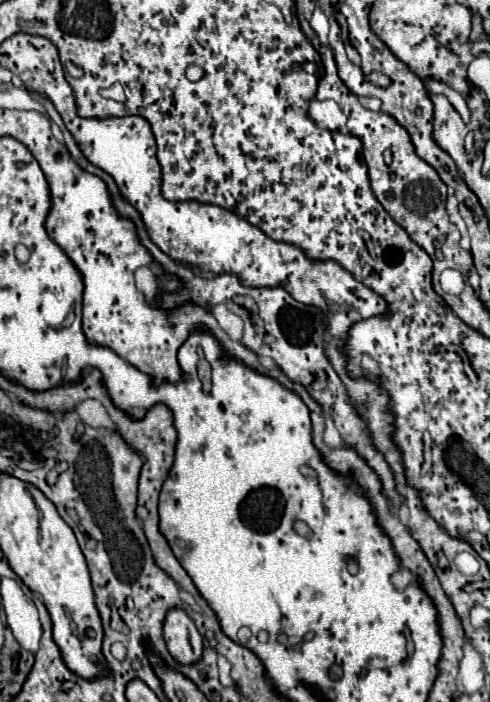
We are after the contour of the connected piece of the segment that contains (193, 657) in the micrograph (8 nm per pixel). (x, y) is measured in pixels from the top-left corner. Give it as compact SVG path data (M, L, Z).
M174 608L164 620L164 640L172 658L180 664L194 664L202 658L202 636L192 618Z

